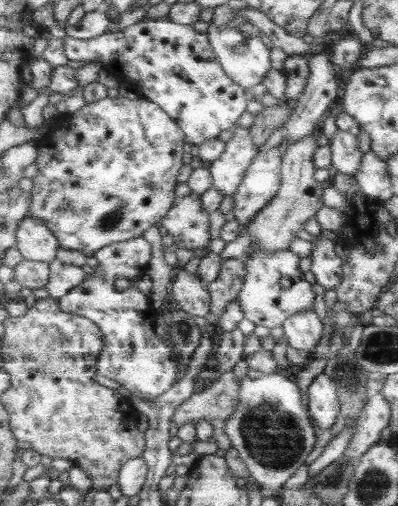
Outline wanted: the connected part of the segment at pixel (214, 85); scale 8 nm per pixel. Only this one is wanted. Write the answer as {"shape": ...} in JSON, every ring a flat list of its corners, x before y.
{"shape":[[162,17,90,40,67,35,62,40,70,61,102,62,107,73,126,80,127,88,162,106,187,133,189,146,199,147,223,131,236,130,239,117,247,112,246,89,222,69,207,33,195,31,191,25]]}

